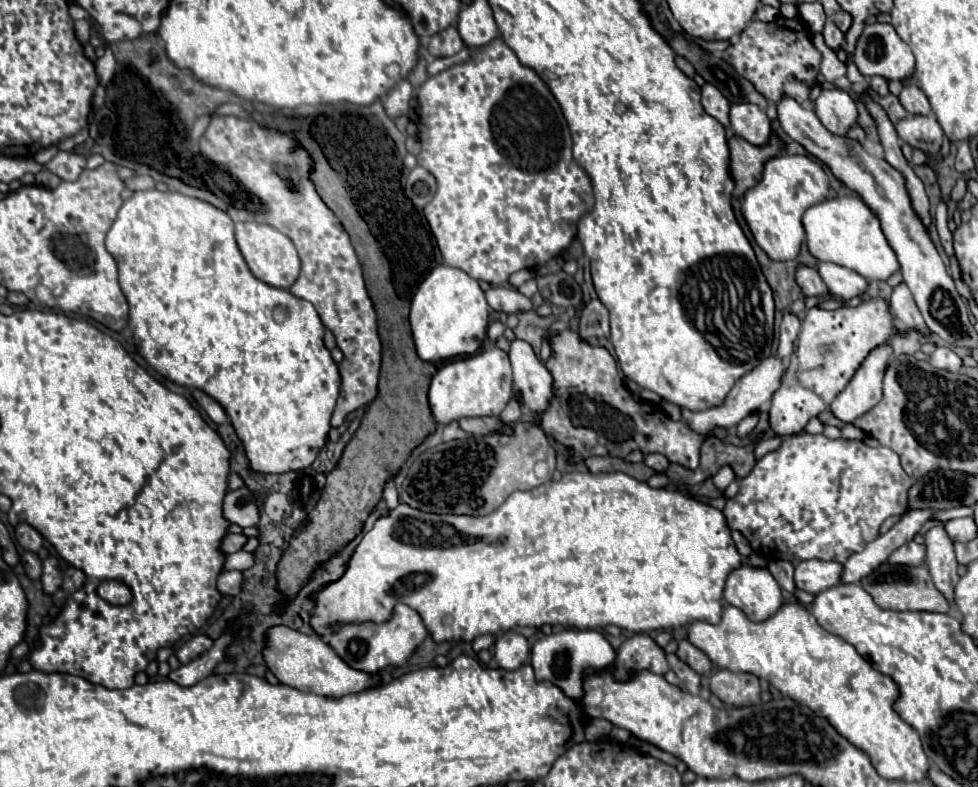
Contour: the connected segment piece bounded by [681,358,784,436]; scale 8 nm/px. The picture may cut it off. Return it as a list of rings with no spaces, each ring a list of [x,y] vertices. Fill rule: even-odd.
[[[766,358],[762,360],[754,370],[750,370],[746,376],[742,376],[734,388],[730,390],[730,394],[726,396],[724,404],[716,406],[716,408],[708,408],[704,412],[690,412],[685,408],[681,408],[682,418],[684,422],[688,424],[688,428],[692,428],[696,434],[700,436],[706,436],[710,434],[714,428],[730,428],[730,426],[736,426],[742,418],[750,416],[750,414],[756,414],[764,404],[770,402],[772,394],[776,392],[776,388],[780,386],[780,378],[782,378],[782,372],[784,372],[784,362],[780,358]]]

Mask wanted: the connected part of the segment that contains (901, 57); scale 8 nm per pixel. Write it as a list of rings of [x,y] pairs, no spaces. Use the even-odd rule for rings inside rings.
[[[868,24],[854,50],[854,62],[862,76],[906,80],[914,74],[914,56],[890,24]]]

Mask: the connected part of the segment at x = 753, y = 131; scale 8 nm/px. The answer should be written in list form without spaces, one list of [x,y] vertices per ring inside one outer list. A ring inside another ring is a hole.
[[[730,104],[730,128],[736,136],[748,140],[750,144],[762,146],[768,142],[772,126],[764,110],[756,104]]]

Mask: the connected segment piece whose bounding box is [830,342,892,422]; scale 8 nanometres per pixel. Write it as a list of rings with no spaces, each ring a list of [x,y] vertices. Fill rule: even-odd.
[[[888,342],[876,346],[860,364],[848,386],[834,398],[830,412],[842,422],[854,422],[858,416],[874,408],[882,398],[882,378],[892,354]]]

